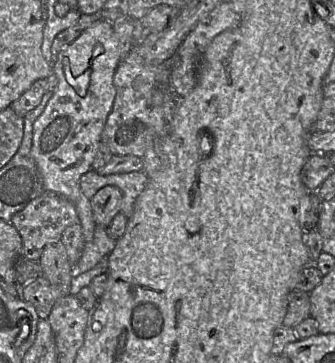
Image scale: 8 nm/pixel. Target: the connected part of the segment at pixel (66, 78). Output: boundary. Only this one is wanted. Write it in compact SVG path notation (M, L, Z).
M98 20L61 50L53 63L58 84L44 111L33 125L31 154L46 193L56 193L72 202L86 243L94 237L96 223L90 200L80 189L80 178L92 169L102 142L102 132L116 96L114 75L120 62L120 43L113 23Z

